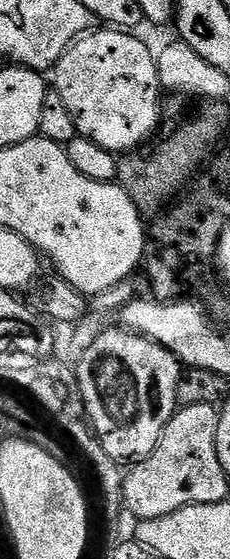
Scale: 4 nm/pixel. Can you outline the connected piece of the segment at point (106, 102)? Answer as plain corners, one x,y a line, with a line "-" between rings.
122,28
95,29
79,38
52,67
53,89
60,92
60,100
64,100
68,112
72,112
72,120
76,120
79,135
100,144
100,148
111,150
115,156
139,149
153,135
150,133
157,128
158,117
162,114
164,89
158,79
155,51
150,51
140,39
130,34
133,33

